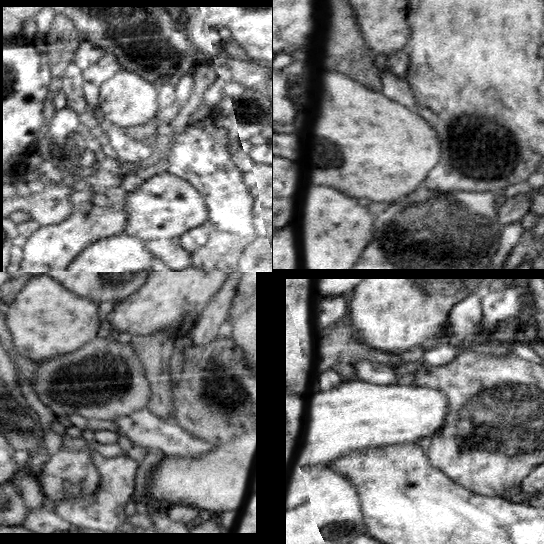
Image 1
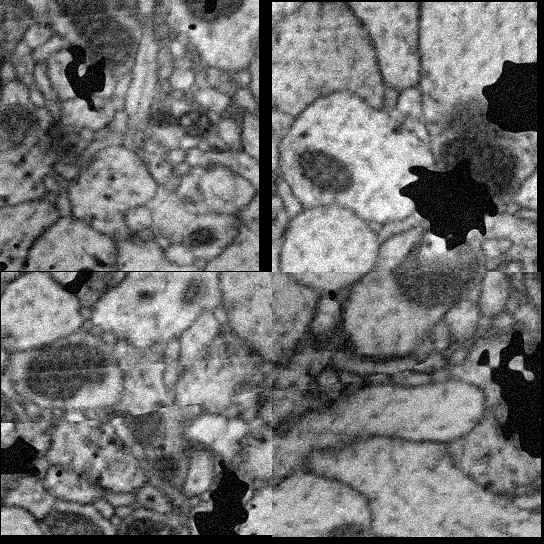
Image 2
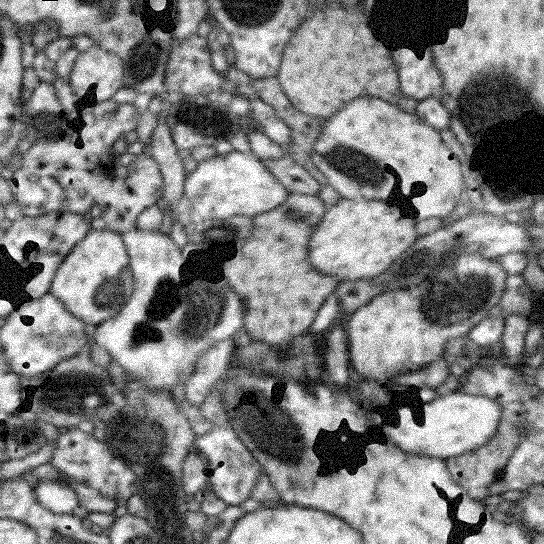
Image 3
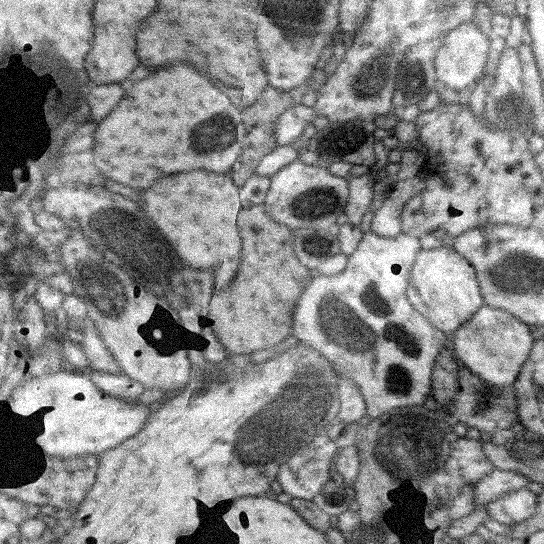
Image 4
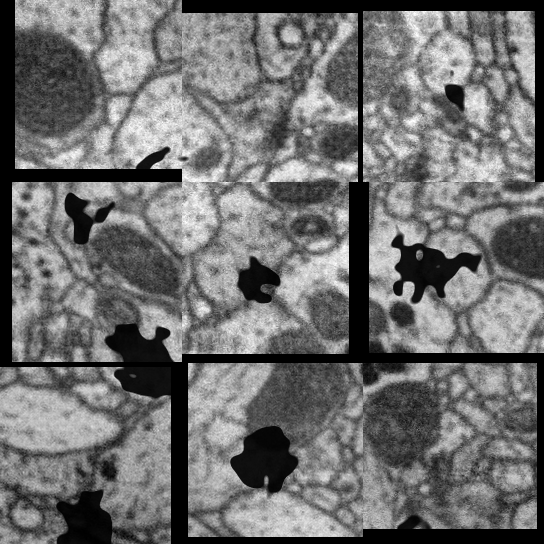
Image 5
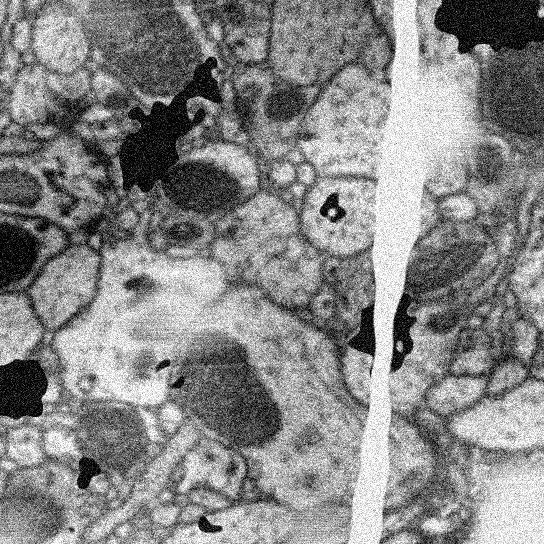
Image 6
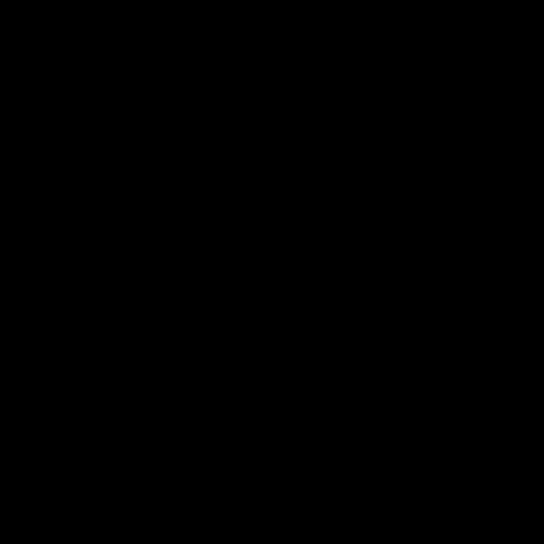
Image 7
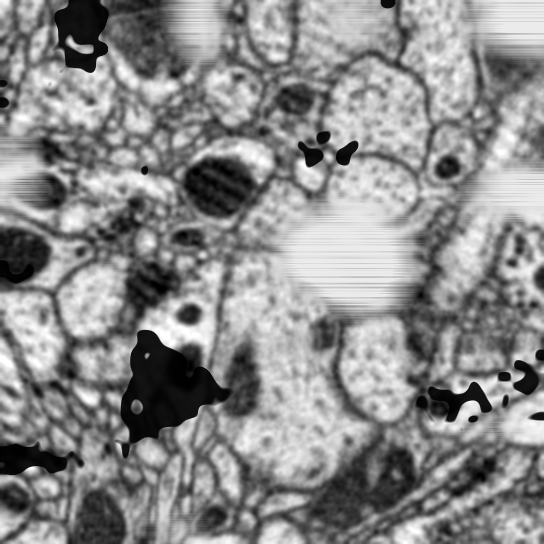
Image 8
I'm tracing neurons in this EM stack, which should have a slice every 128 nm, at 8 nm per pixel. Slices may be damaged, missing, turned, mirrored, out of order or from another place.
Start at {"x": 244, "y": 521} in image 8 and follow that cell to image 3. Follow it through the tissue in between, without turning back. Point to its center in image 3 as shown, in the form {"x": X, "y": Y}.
{"x": 233, "y": 466}

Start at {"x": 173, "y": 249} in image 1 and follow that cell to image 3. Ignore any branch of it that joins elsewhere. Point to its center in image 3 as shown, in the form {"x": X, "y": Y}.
{"x": 77, "y": 174}

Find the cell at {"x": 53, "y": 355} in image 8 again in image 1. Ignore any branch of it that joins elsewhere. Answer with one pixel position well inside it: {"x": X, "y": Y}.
{"x": 49, "y": 320}

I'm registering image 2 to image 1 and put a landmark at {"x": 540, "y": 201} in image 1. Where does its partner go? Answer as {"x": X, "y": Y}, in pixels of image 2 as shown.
{"x": 532, "y": 225}

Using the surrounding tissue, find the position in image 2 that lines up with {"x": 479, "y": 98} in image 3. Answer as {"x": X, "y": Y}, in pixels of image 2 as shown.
{"x": 466, "y": 104}

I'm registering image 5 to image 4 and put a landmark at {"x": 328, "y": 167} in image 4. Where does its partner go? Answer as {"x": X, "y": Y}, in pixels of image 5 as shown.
{"x": 327, "y": 167}

